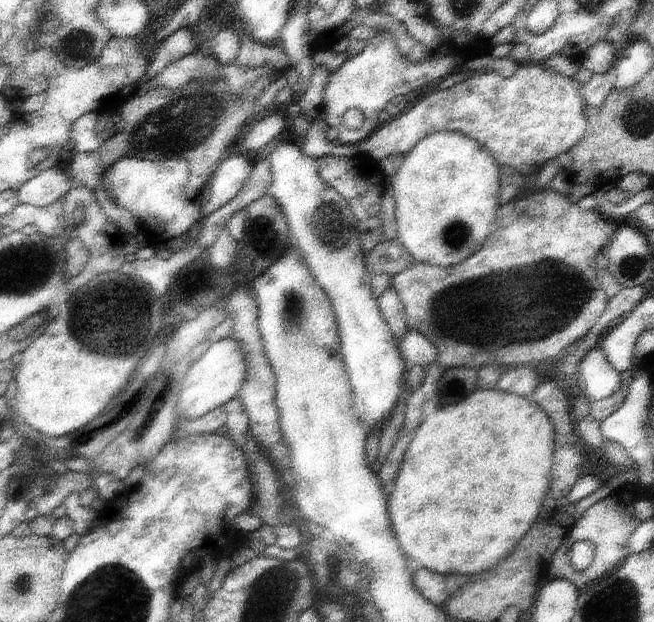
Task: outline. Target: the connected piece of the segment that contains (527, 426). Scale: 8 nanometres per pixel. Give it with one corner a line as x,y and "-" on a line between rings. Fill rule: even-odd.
473,390
465,400
453,404
453,406
445,406
439,408
435,412
429,412
423,418
423,424
417,428
417,434
413,436
401,470
395,476
395,484
393,490
389,492
389,516
391,516
391,526
393,532
397,534
399,546
401,550
413,558
415,562
419,562
421,568
427,568
431,572
437,572
441,576
447,574
481,574
481,572
489,572
493,568
499,566
499,562
511,558
511,554
517,550
517,544
525,538
525,534
535,526
535,522
539,520
539,514
543,512
543,502
551,490
551,470
553,470
553,454
555,454
555,430
553,430
553,422
549,420
549,414
533,400
527,400
519,394
507,394
503,390

